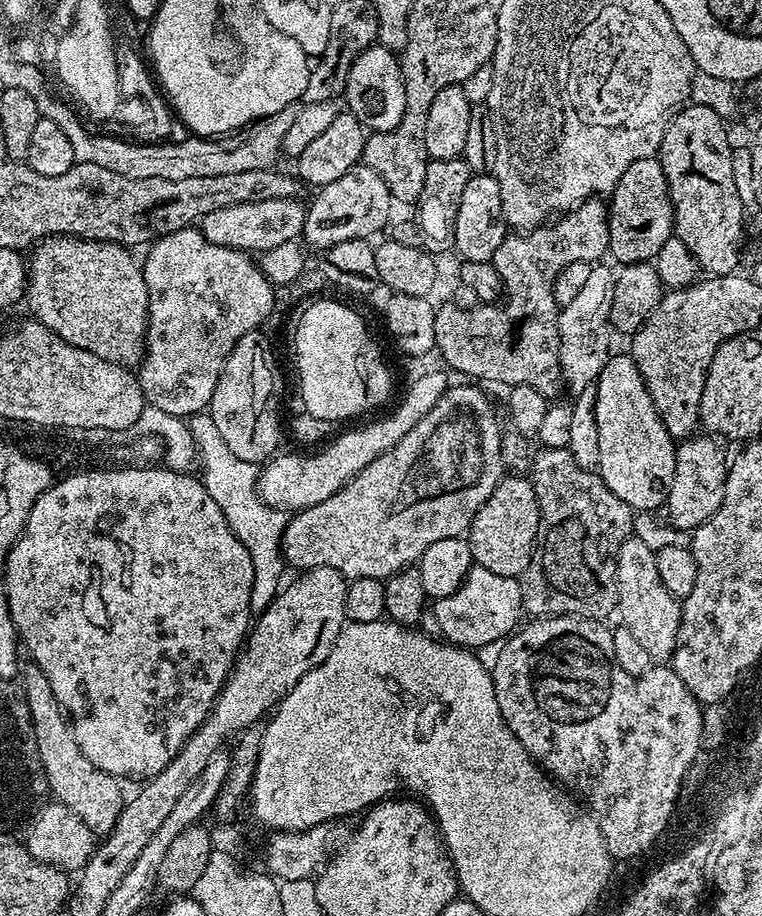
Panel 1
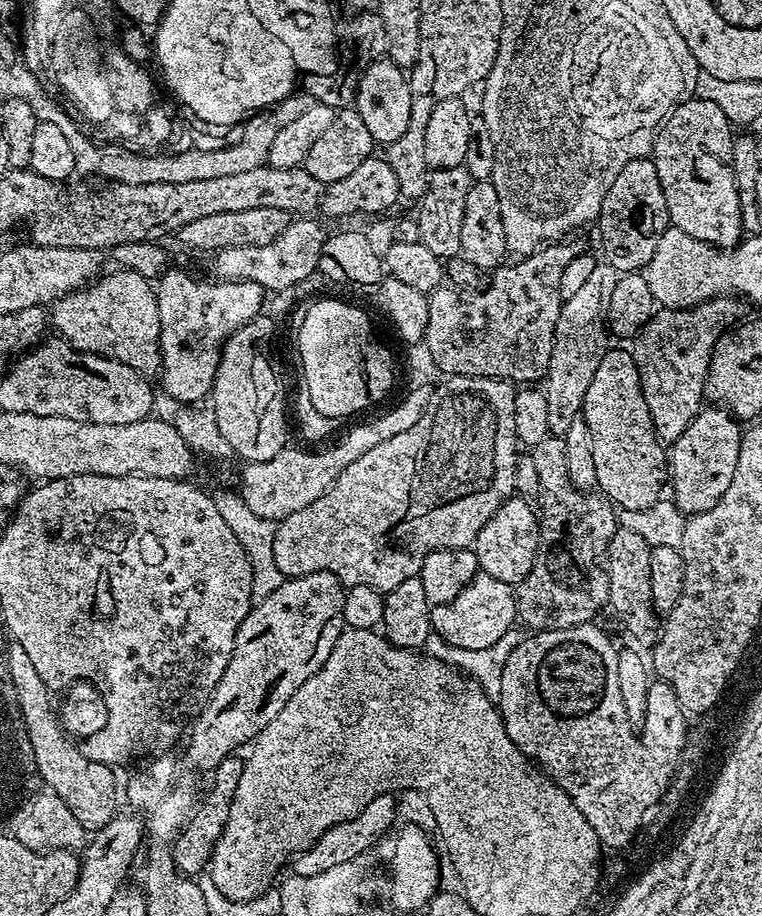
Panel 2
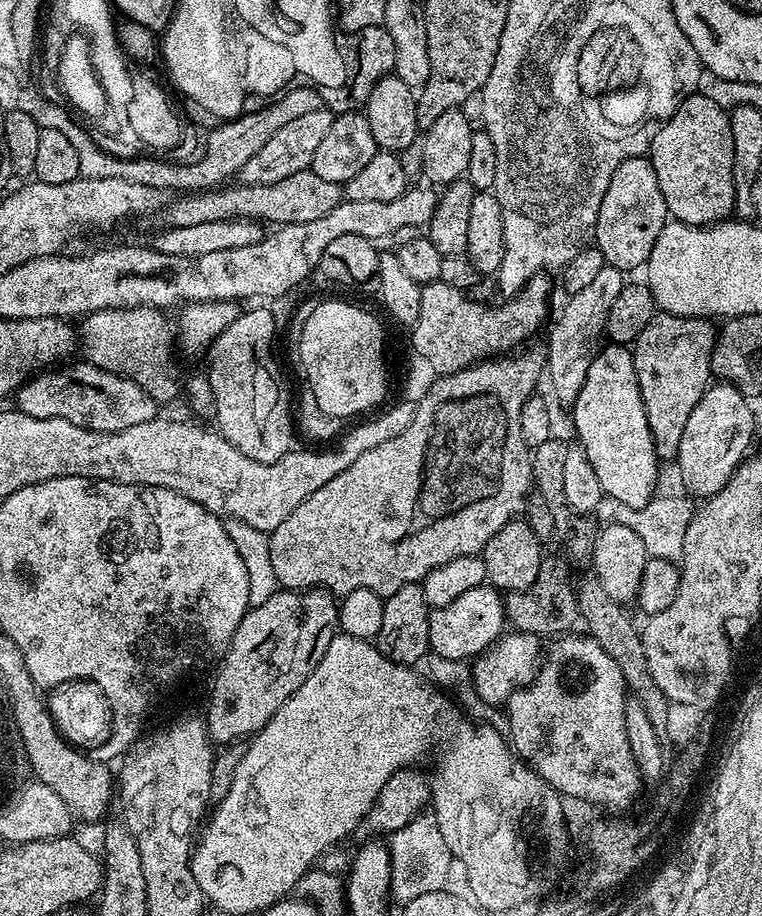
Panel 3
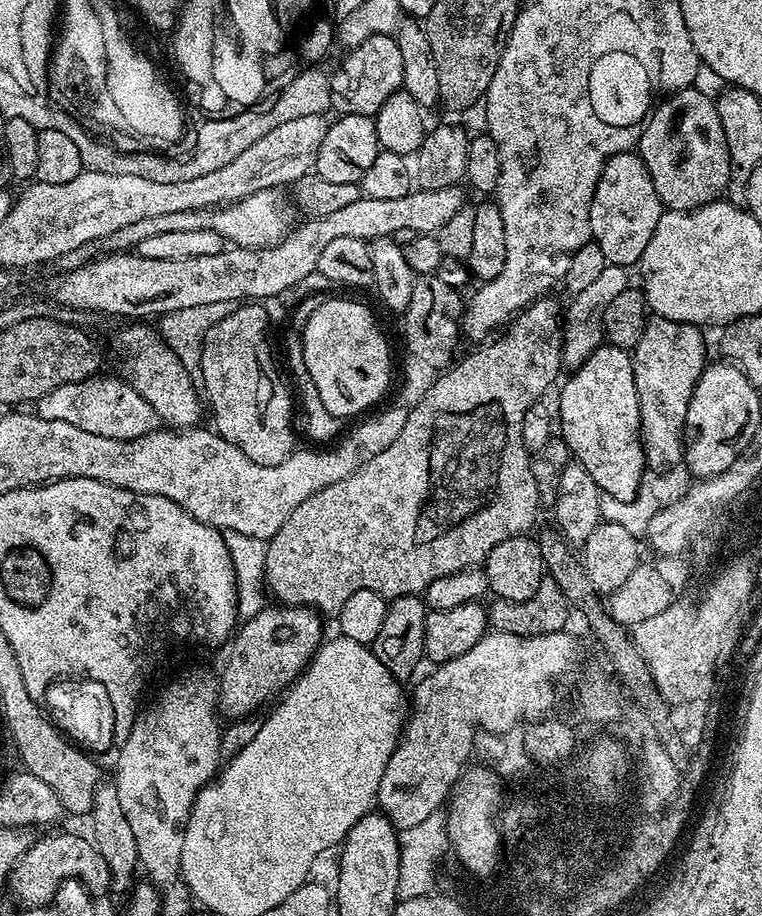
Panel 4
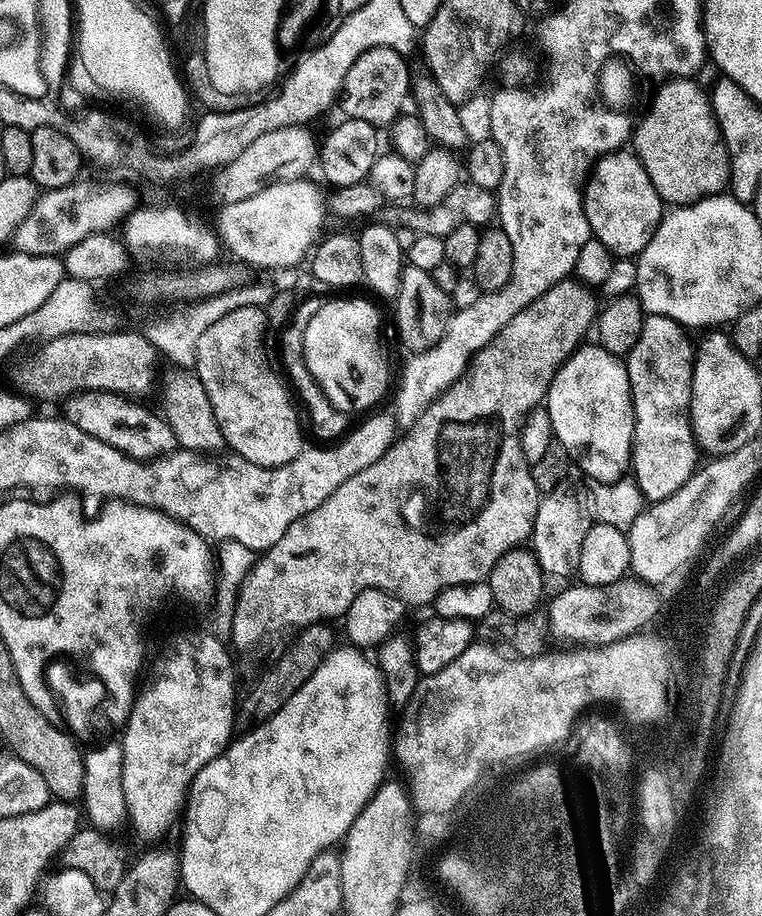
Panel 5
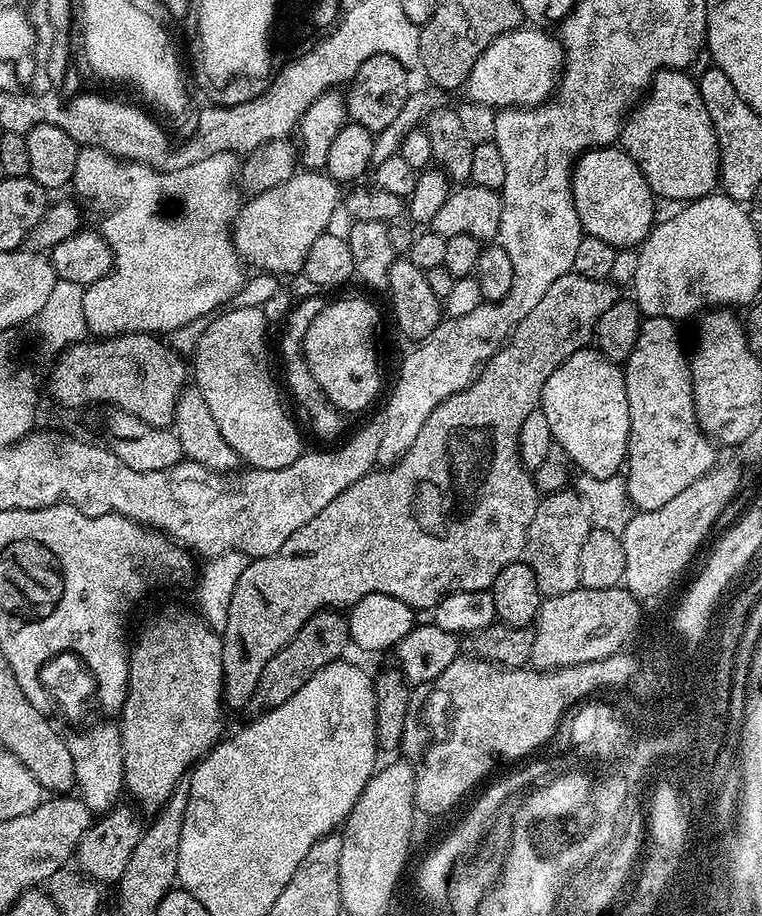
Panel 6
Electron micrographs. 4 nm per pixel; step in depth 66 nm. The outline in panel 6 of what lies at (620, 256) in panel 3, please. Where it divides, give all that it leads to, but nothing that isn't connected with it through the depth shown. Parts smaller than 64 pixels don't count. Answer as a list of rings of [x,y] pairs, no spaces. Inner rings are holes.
[[[620,146],[591,148],[576,161],[576,167],[572,170],[572,197],[585,233],[594,238],[602,238],[602,242],[617,250],[632,250],[643,244],[658,220],[658,217],[656,218],[658,200],[652,187],[646,182],[640,167]]]

